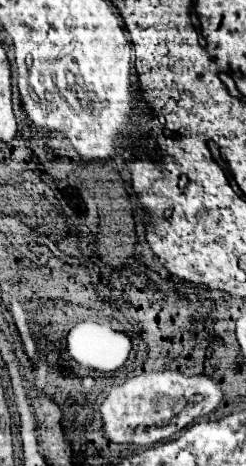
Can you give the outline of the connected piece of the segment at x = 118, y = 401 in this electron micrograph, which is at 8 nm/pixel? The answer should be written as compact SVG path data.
M179 370L152 371L114 385L100 405L104 435L112 443L152 445L170 439L182 427L214 411L223 399L219 385L206 375L184 375Z

